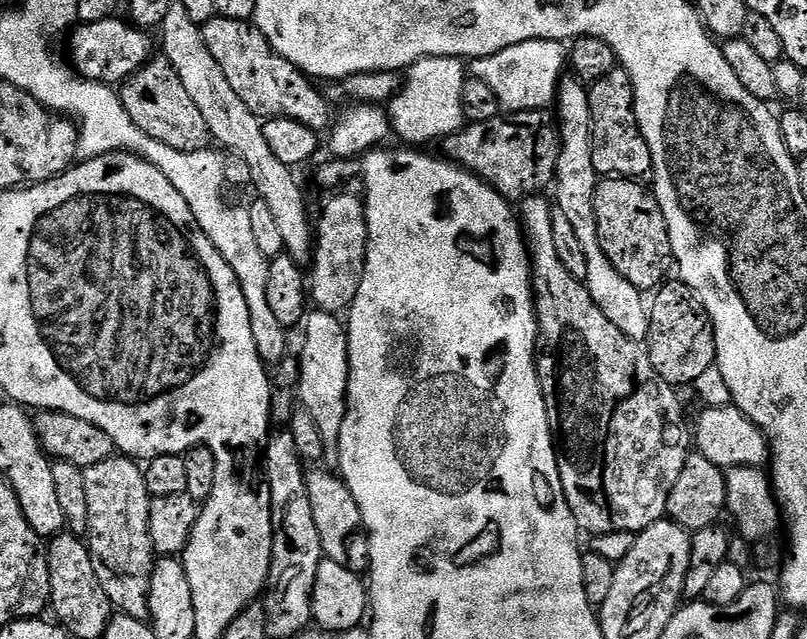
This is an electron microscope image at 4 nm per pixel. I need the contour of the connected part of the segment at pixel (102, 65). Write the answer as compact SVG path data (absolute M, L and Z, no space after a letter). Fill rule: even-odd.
M120 18L90 22L89 24L81 23L71 29L71 36L72 56L70 55L70 63L72 67L84 79L93 80L99 84L123 85L125 80L132 77L139 68L143 68L150 59L150 53L148 53L149 33L131 23L125 22L123 24Z

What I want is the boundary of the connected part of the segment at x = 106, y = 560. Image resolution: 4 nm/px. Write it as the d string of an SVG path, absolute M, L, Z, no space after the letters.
M123 454L112 456L106 462L98 462L84 469L86 478L86 500L88 502L88 527L86 543L98 567L98 582L102 582L102 590L106 590L106 598L110 598L116 612L130 614L130 618L149 619L150 582L156 569L158 559L152 539L150 538L150 502L152 497L146 490L144 468L135 459Z

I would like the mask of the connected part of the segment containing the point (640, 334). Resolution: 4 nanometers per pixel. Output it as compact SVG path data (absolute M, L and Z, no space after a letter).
M572 74L565 75L556 90L554 112L560 126L560 157L554 181L554 204L559 212L566 214L570 226L574 226L574 234L578 234L578 242L584 251L586 283L590 294L598 302L606 318L610 318L610 322L614 322L614 326L618 326L622 334L637 342L647 341L650 308L646 303L645 293L635 288L608 261L598 238L594 214L594 194L598 177L592 161L592 111L585 81Z

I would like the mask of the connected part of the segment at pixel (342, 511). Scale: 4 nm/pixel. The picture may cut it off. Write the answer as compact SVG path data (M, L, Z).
M316 466L316 468L307 473L308 493L310 494L310 510L314 510L314 526L318 526L318 534L322 542L322 550L327 559L338 562L342 566L351 569L357 574L364 574L370 568L370 546L368 545L368 533L364 527L364 519L362 518L362 510L358 506L358 502L354 498L354 494L350 492L344 485L343 479L335 471L327 472L326 469L320 468L324 466Z

